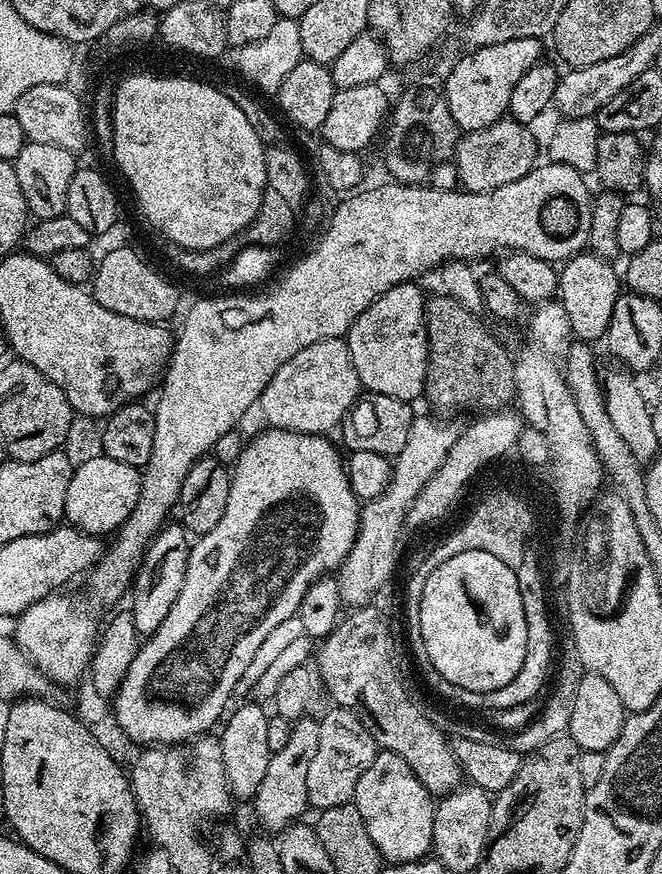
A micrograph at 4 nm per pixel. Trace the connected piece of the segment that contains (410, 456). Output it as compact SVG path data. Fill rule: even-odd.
M417 415L413 419L406 445L394 458L391 481L386 490L361 507L359 532L354 546L336 574L341 605L348 608L365 607L391 580L396 570L398 540L402 526L407 523L409 507L425 482L437 472L459 433L459 427L428 416Z

